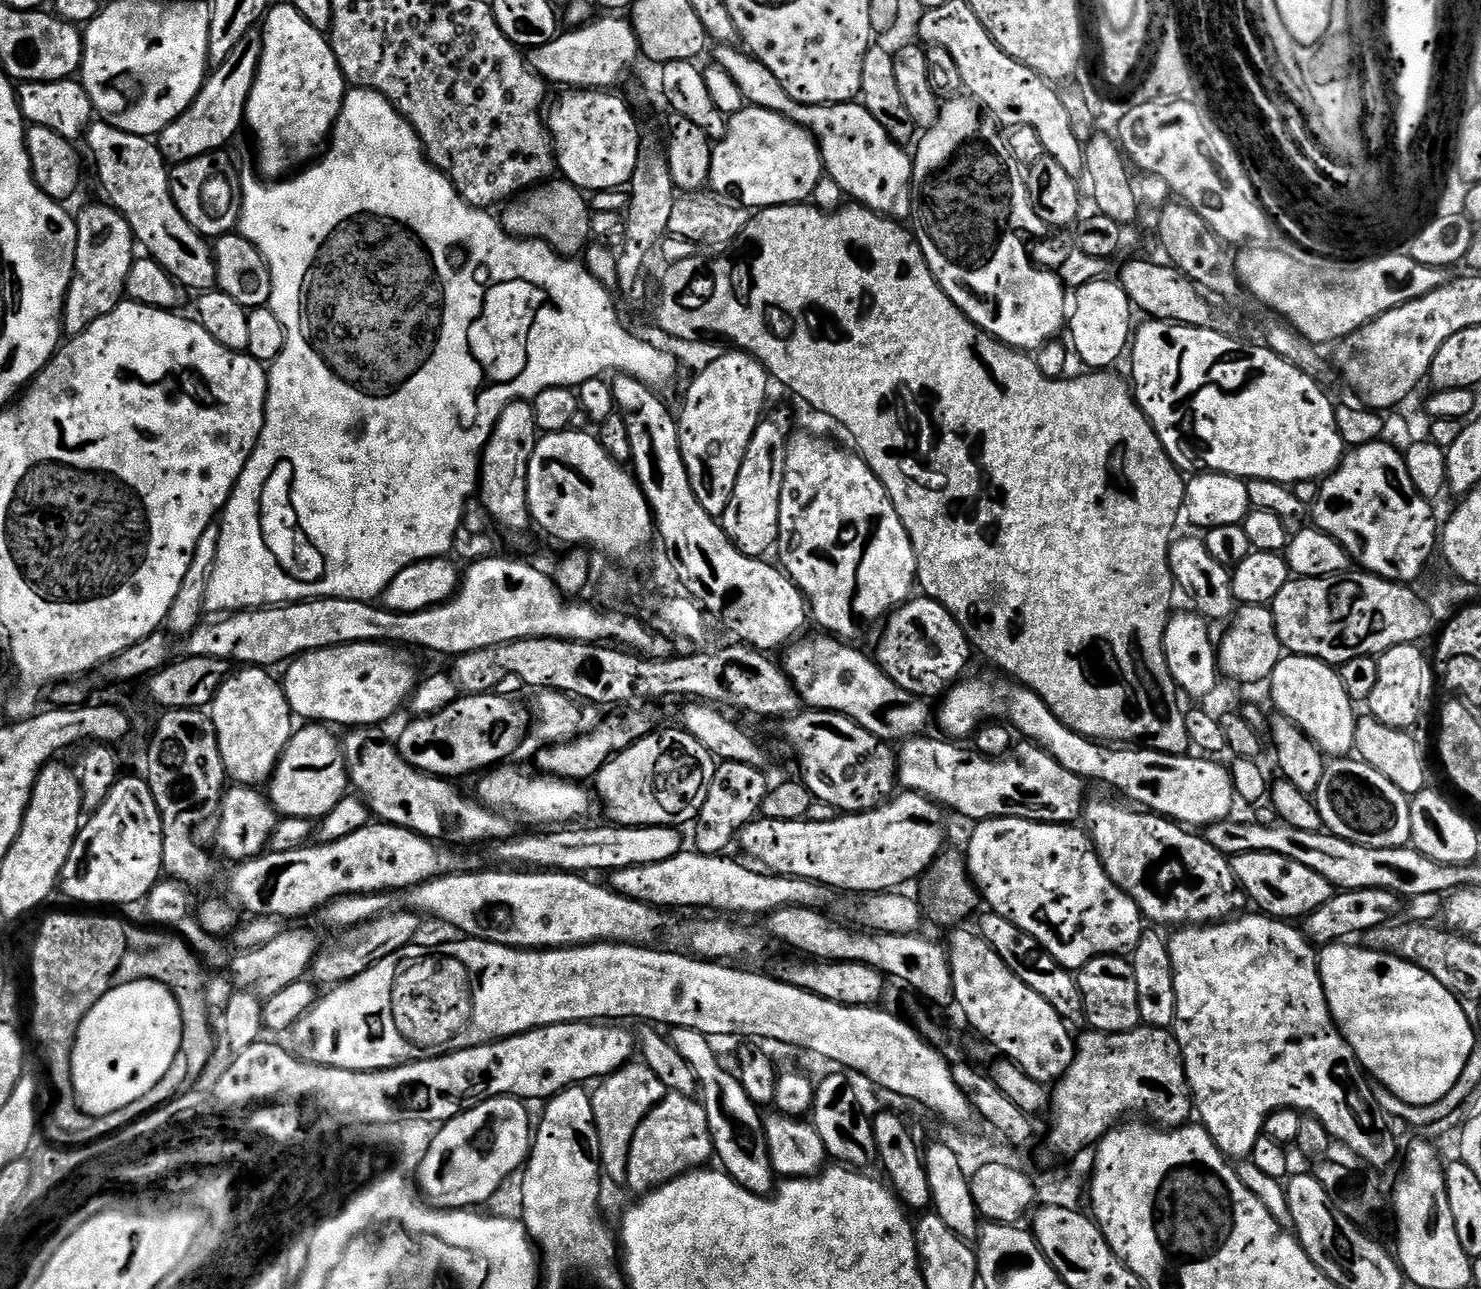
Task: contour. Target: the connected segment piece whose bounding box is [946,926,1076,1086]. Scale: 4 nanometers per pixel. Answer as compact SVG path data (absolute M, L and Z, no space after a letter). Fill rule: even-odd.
M957 927L951 933L953 936L946 940L948 961L954 978L955 1007L964 1011L969 1026L978 1035L985 1036L1000 1051L1001 1057L1013 1060L1024 1073L1037 1080L1039 1084L1055 1085L1057 1080L1064 1077L1066 1070L1070 1070L1076 1057L1076 1040L1068 1033L1069 1025L1058 1014L1058 1010L1054 1010L1054 1006L1050 1006L1050 1002L1042 998L1042 994L1034 994L1034 990L1026 986L1026 982L1022 982L1018 974L1008 969L1006 962L998 958L995 950L981 936L975 931L967 932L966 928Z

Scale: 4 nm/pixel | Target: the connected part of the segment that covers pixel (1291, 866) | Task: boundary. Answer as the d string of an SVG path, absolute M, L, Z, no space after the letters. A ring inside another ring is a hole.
M1251 852L1238 854L1230 860L1232 872L1236 875L1237 885L1245 897L1257 904L1263 915L1285 922L1296 922L1307 918L1314 910L1318 910L1334 895L1334 889L1322 874L1314 874L1310 866L1302 866L1302 862L1294 862L1282 854L1273 852Z

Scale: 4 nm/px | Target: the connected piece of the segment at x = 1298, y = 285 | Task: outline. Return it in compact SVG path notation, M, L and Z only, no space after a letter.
M1248 246L1237 252L1235 271L1243 287L1252 291L1269 313L1287 322L1297 336L1317 346L1335 345L1368 321L1438 290L1450 280L1449 269L1426 266L1404 250L1363 261L1352 277L1344 276L1336 285L1327 284L1316 272L1307 272L1294 257L1275 252L1272 246Z

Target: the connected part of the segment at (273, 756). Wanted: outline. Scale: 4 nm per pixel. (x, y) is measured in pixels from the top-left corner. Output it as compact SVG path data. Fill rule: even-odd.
M244 666L233 671L213 698L210 705L212 725L218 738L218 750L222 754L225 773L232 776L237 785L260 786L271 781L272 774L276 770L276 763L280 761L280 755L286 750L294 731L294 713L288 704L281 681L271 675L271 671L255 666Z

